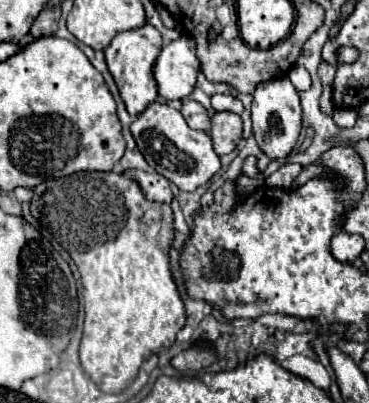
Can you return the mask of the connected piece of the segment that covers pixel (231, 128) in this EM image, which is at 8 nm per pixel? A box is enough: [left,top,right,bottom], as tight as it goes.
[210,112,242,156]

